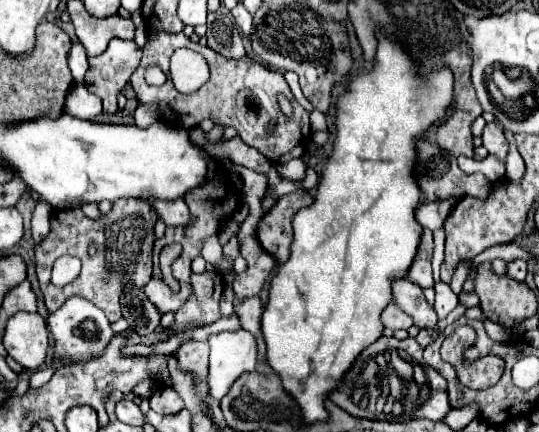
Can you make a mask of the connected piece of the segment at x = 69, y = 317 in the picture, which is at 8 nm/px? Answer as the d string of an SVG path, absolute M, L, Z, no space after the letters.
M80 296L68 298L56 312L52 312L48 318L48 326L56 342L56 358L66 358L70 362L84 362L86 358L94 358L108 346L114 336L104 312Z

